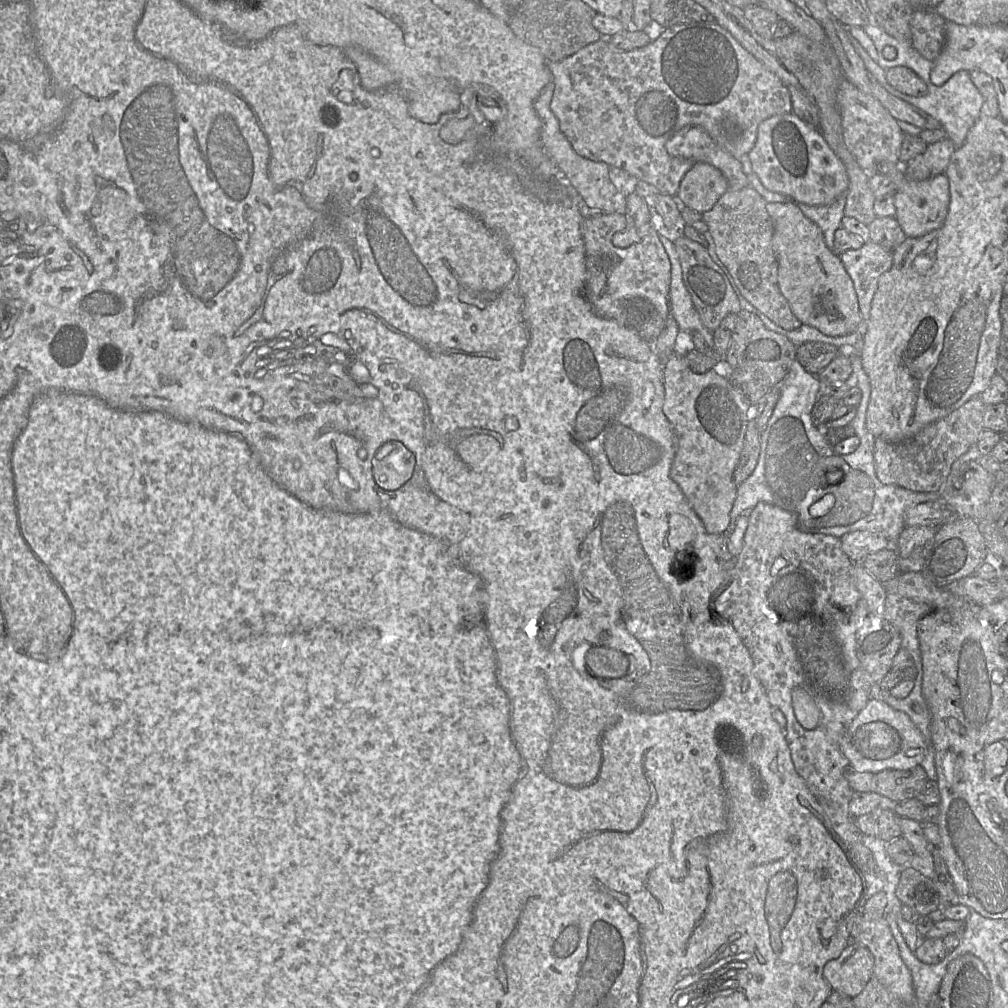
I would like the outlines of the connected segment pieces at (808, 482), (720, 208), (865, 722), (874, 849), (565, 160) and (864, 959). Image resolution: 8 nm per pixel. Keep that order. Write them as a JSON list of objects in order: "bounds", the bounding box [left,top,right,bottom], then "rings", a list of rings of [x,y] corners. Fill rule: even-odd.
[{"bounds":[727,359,939,553],"rings":[[[795,359],[789,364],[784,378],[773,388],[776,388],[776,403],[760,433],[757,464],[750,476],[737,486],[727,529],[734,529],[740,515],[746,516],[747,510],[763,502],[793,512],[797,528],[804,533],[840,539],[853,531],[876,531],[887,539],[886,549],[896,553],[897,539],[904,528],[903,512],[920,502],[937,501],[939,496],[937,493],[915,492],[883,484],[877,479],[872,453],[875,438],[865,427],[869,397],[861,398],[860,389],[854,392],[848,425],[855,438],[855,448],[850,453],[837,454],[822,440],[808,415],[808,401],[815,392],[815,376]]]},{"bounds":[699,186,801,330],"rings":[[[746,186],[727,187],[712,208],[699,213],[718,259],[743,298],[776,325],[791,330],[801,322],[793,315],[778,288],[776,263],[768,247],[767,220],[761,199]]]},{"bounds":[839,698,926,773],"rings":[[[870,698],[842,735],[839,748],[858,772],[879,773],[883,770],[909,770],[920,765],[926,754],[926,742],[911,719],[887,703]]]},{"bounds":[863,835,910,915],"rings":[[[863,835],[863,843],[866,847],[868,847],[875,859],[875,867],[873,873],[864,873],[864,879],[866,883],[866,887],[868,890],[868,897],[873,894],[876,894],[880,891],[883,891],[887,897],[887,910],[892,910],[892,913],[896,915],[900,911],[900,907],[902,905],[901,901],[895,895],[895,889],[899,882],[901,871],[904,867],[910,866],[899,866],[895,864],[886,852],[886,844],[887,842],[882,841],[877,836],[867,836]]]},{"bounds":[534,83,617,213],"rings":[[[548,83],[539,94],[534,103],[535,111],[541,122],[540,136],[542,145],[551,161],[560,169],[559,179],[566,178],[578,192],[587,207],[594,211],[613,213],[613,196],[617,192],[609,179],[609,165],[602,161],[593,161],[578,155],[572,148],[566,136],[562,133],[557,117],[550,107],[554,91],[554,83]]]},{"bounds":[823,937,873,998],"rings":[[[850,937],[840,956],[824,965],[823,976],[832,991],[854,998],[873,976],[873,966],[869,949]]]}]

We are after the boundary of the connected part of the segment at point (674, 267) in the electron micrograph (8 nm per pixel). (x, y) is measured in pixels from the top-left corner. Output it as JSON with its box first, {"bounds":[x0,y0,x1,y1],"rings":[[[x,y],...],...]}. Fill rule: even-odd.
{"bounds":[657,232,713,350],"rings":[[[657,232],[660,241],[670,262],[670,281],[668,289],[669,314],[674,318],[679,331],[699,333],[705,339],[705,345],[713,350],[712,331],[703,326],[691,298],[682,281],[681,266],[673,242]]]}

